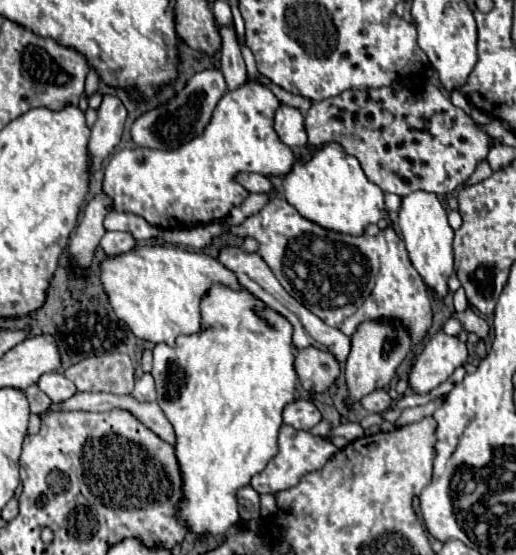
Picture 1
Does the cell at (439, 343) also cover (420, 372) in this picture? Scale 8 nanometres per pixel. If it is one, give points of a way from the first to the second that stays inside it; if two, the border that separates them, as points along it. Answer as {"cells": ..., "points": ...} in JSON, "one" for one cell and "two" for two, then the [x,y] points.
{"cells":"one","points":[[436,362]]}

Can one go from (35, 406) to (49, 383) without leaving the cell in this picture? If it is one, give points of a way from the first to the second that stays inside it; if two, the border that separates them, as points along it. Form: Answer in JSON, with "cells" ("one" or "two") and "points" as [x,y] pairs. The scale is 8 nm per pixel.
{"cells":"two","points":[[37,384],[38,388],[40,388],[40,390],[42,390],[44,394],[47,394],[53,403]]}

